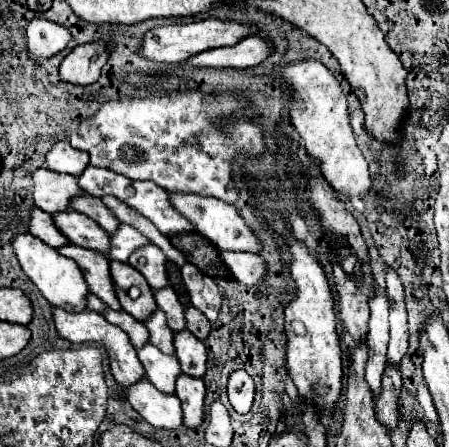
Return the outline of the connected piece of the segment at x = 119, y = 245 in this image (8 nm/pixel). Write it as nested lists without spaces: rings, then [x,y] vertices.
[[[119,224],[119,228],[109,234],[109,254],[107,258],[109,260],[119,260],[119,262],[127,262],[129,254],[141,246],[145,246],[149,240],[139,232],[135,230],[133,226],[127,226],[127,224]]]

